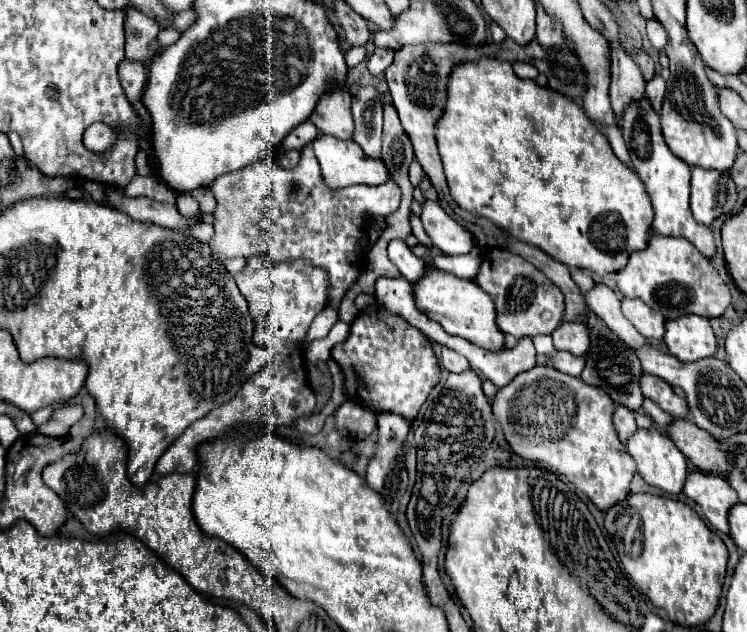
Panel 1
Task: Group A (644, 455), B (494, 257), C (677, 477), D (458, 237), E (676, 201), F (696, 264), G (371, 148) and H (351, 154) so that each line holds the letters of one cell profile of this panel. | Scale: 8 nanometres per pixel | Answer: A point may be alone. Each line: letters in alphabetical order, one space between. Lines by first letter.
A C
B
D
E
F
G
H

